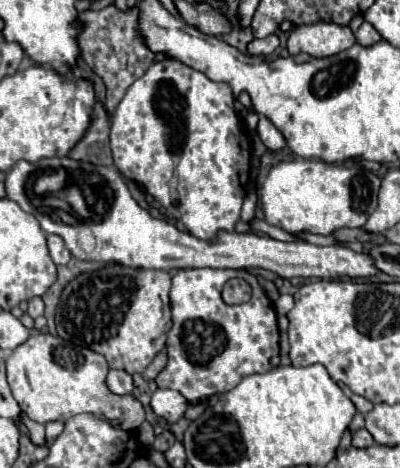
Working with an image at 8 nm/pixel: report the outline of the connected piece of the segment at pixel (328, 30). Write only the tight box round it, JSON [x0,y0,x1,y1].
[287,22,355,58]

